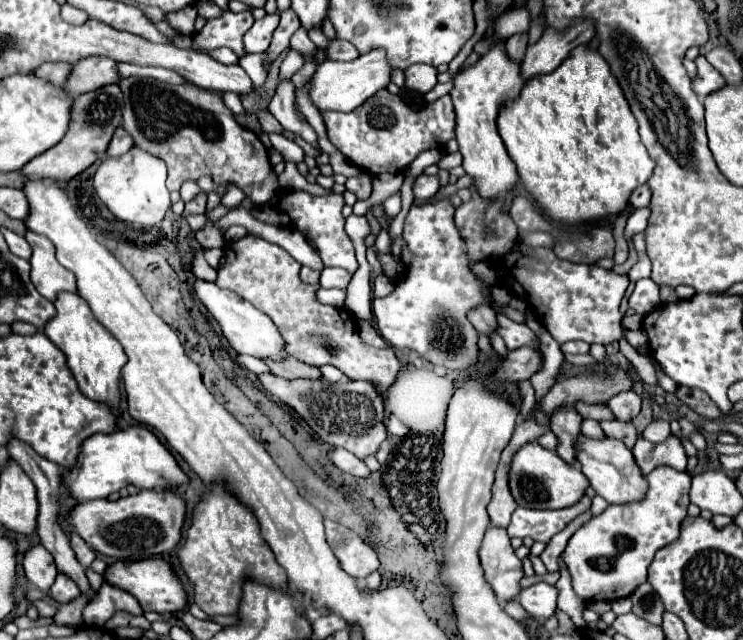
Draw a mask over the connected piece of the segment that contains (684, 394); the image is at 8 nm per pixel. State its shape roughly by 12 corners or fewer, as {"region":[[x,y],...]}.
{"region":[[677,385],[675,397],[707,419],[721,411],[701,389]]}

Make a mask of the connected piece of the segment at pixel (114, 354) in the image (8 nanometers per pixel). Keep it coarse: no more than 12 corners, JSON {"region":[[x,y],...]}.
{"region":[[59,293],[43,333],[79,389],[119,405],[127,357],[85,299]]}

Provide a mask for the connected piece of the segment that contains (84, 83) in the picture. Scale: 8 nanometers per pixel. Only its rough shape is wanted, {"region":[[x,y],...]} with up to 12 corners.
{"region":[[87,57],[73,65],[65,93],[81,93],[117,83],[115,61]]}

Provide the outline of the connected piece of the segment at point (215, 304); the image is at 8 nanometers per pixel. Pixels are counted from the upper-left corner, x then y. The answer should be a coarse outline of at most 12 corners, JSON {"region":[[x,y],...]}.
{"region":[[195,281],[237,353],[285,361],[277,325],[233,291]]}

